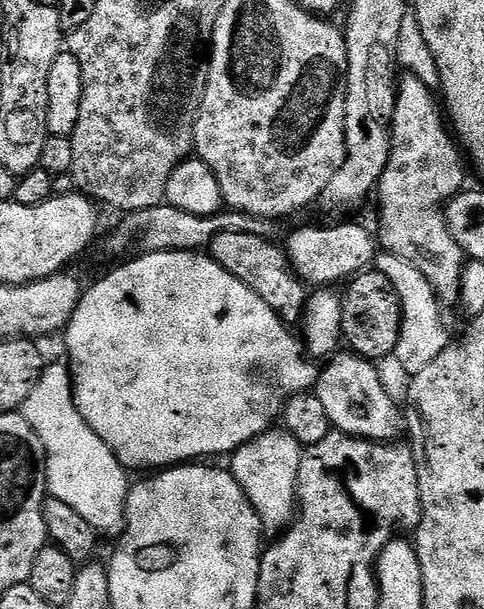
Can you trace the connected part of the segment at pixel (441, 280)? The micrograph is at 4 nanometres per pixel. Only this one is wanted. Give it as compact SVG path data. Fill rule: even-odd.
M406 72L397 79L396 91L394 113L388 122L390 158L376 189L378 222L382 225L376 238L385 253L408 260L421 272L443 307L457 307L462 297L464 255L448 232L444 207L467 185L466 170L451 131L442 127L444 114L430 96L431 87Z

